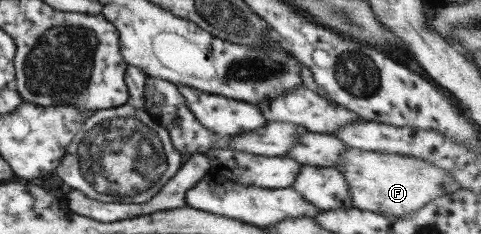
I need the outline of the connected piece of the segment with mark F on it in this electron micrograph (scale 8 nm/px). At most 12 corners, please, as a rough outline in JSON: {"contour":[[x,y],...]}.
{"contour":[[347,148],[353,208],[392,217],[460,188],[408,155]]}

